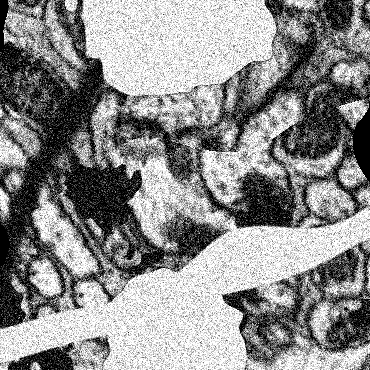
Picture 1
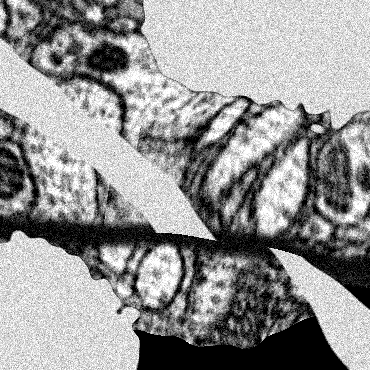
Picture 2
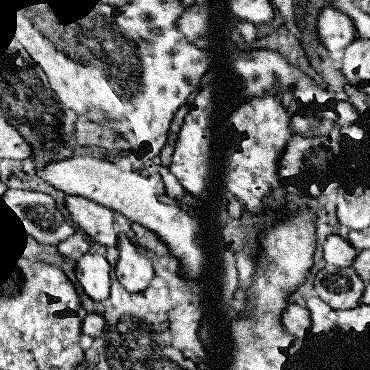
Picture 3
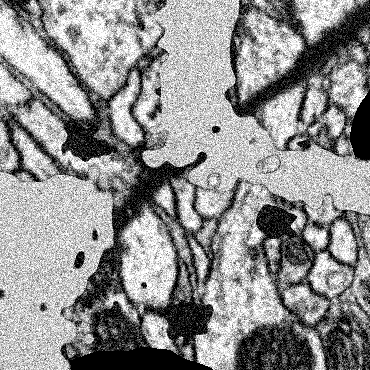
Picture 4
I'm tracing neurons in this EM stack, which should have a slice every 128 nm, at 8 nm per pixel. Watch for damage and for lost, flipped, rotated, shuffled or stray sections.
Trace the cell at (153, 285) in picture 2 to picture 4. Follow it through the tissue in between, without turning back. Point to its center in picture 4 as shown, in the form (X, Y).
(156, 328)

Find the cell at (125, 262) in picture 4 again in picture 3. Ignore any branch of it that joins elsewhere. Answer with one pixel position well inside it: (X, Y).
(119, 189)

